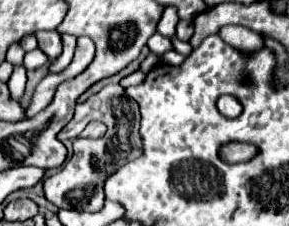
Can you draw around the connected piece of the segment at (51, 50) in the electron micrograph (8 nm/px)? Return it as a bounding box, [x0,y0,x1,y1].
[35,31,63,61]

